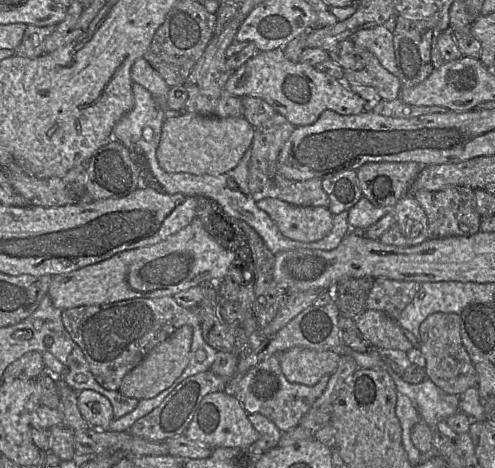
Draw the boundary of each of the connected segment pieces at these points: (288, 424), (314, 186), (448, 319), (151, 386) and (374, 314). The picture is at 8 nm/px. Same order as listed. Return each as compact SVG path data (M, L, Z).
M273 354L251 367L241 378L236 381L233 378L229 391L243 405L248 414L262 414L281 432L286 432L299 423L313 403L323 394L331 375L324 375L313 386L291 383L281 370L279 356L280 354Z
M279 113L274 114L261 126L255 128L248 186L255 201L263 198L277 198L296 206L323 206L328 208L329 197L322 187L320 178L304 181L289 180L278 171L279 153L296 126Z
M433 313L421 323L419 333L418 349L426 360L424 370L428 379L444 392L458 396L471 387L477 387L477 372L461 339L460 314Z
M183 325L153 347L143 360L122 379L118 391L129 398L150 399L169 388L188 366L193 327Z
M365 309L355 318L355 322L372 348L404 352L414 348L398 322L381 311Z

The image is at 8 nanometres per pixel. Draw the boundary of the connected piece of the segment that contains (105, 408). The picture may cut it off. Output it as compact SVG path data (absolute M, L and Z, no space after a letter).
M82 390L78 393L78 408L92 428L106 428L114 419L110 401L93 390Z

